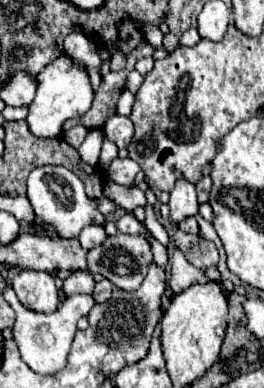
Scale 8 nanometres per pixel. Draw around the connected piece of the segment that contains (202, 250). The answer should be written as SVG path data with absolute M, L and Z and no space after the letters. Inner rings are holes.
M181 229L176 230L175 237L176 246L183 251L185 259L191 265L195 265L199 269L207 269L211 265L217 265L219 253L211 241L199 237L199 234L185 233Z

